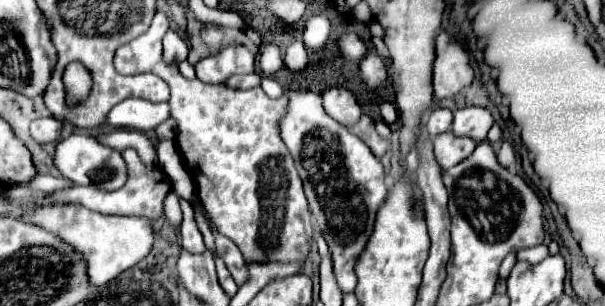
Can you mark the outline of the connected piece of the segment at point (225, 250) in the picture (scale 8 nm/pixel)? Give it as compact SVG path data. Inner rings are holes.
M195 202L195 208L197 208L197 210L199 210L203 216L205 216L207 224L209 224L209 228L211 228L213 236L215 236L215 254L217 254L219 258L223 258L223 262L225 262L227 270L231 272L233 280L235 280L235 282L241 286L241 284L247 280L247 272L245 272L245 260L243 260L241 250L239 250L239 248L237 248L237 244L235 244L235 242L231 242L227 236L219 234L217 226L213 224L211 216L207 214L207 210L205 210L205 206L203 206L201 202Z

